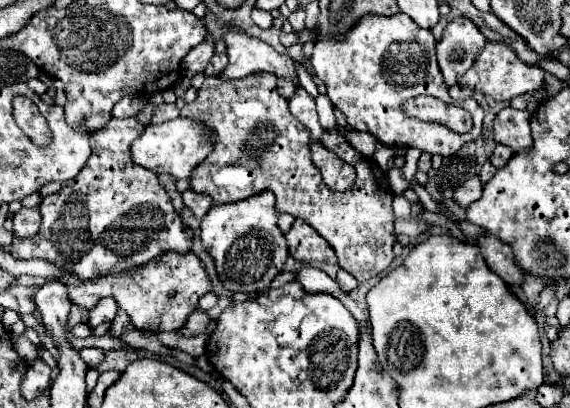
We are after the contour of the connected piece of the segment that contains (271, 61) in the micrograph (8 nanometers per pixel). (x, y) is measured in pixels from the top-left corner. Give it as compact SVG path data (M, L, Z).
M226 23L220 27L224 31L226 53L230 59L226 69L220 73L224 79L240 79L256 71L268 71L298 85L292 59L276 53L268 43L248 35L240 27L230 27Z

